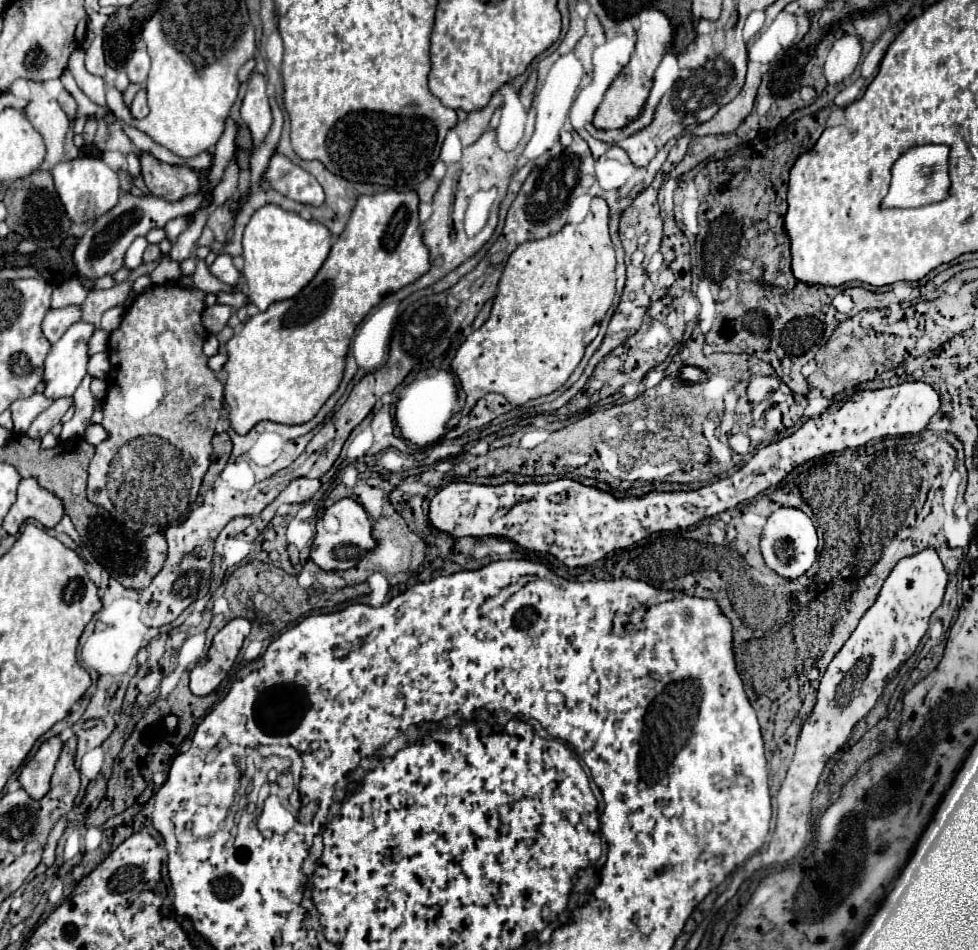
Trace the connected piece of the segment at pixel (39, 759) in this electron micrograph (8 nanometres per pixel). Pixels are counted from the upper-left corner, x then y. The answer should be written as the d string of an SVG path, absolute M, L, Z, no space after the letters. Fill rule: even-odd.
M53 736L39 746L39 750L29 762L25 762L19 774L19 784L31 798L39 800L47 794L49 780L51 780L55 762L61 754L61 748L63 748L63 742L59 740L59 736Z

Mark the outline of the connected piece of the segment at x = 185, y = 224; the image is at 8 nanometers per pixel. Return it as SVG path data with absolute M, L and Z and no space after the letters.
M187 218L169 220L169 224L165 224L165 236L167 236L167 240L175 242L175 238L177 238L185 228L189 228L189 220L187 220Z

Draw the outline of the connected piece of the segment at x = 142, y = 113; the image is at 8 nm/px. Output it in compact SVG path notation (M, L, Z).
M141 88L137 94L135 94L135 100L131 104L131 114L135 118L145 118L149 114L149 108L147 108L147 92L145 88Z

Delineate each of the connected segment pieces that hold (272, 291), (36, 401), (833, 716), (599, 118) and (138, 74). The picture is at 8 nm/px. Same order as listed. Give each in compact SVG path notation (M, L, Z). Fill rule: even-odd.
M275 204L259 208L243 232L243 276L249 286L249 302L263 312L269 304L299 294L323 266L331 244L331 232L321 222L305 220Z
M33 394L31 398L19 398L11 404L13 412L13 422L15 422L15 432L25 434L29 424L35 420L37 414L41 414L45 408L49 408L53 400L49 400L45 394Z
M933 548L905 556L891 570L875 604L863 614L857 628L827 666L819 684L817 704L805 720L797 740L795 758L787 778L777 794L777 822L769 850L755 854L745 862L745 870L755 872L771 862L787 862L803 848L807 838L807 820L811 818L811 798L827 760L849 740L851 728L875 706L887 682L899 672L901 664L915 652L927 632L929 616L941 606L947 586L947 572Z
M649 8L639 14L639 20L641 20L641 26L637 30L637 48L631 54L629 64L621 70L621 74L607 88L603 102L599 104L599 108L595 112L595 120L593 120L595 128L601 128L601 130L625 128L629 122L633 122L637 118L637 114L641 112L641 108L649 96L649 90L653 86L653 72L659 66L661 58L665 56L665 50L669 48L669 44L673 40L671 22L667 20L667 16L663 12Z
M137 48L131 56L131 60L127 62L127 76L131 82L135 84L143 84L147 80L147 72L149 72L149 54L145 48Z

